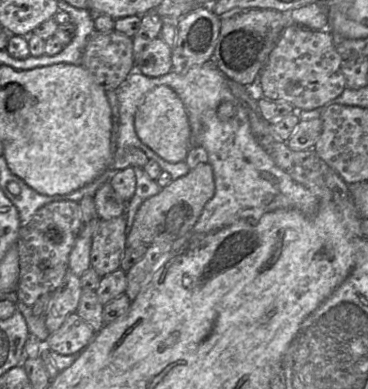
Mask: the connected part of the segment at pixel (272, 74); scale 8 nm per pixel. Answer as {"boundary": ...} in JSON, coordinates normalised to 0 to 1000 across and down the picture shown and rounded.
{"boundary":[[[788,59],[704,188],[712,252],[769,257],[818,283],[851,283],[905,265],[940,226],[929,149],[894,75],[848,77]]]}

